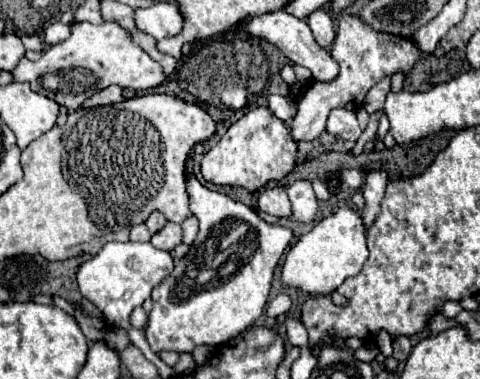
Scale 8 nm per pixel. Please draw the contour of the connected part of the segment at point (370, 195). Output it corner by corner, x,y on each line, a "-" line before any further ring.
368,172
366,174
366,184
362,188
364,208
360,210
364,230
368,230
374,224
374,220
376,220
376,216
380,212
380,200
384,196
386,184
388,184
388,174
384,174
384,172

